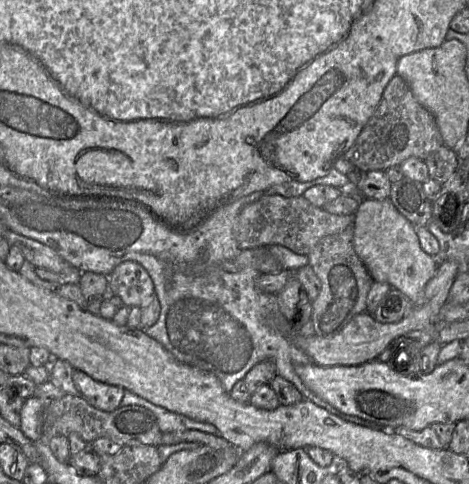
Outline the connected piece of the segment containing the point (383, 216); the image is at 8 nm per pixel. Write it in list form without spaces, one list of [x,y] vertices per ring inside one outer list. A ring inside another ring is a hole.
[[[389,198],[363,199],[355,213],[353,246],[372,279],[387,283],[402,292],[414,306],[423,305],[425,286],[434,276],[437,264],[423,251],[415,226],[393,205]]]

